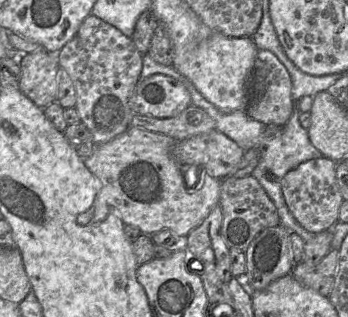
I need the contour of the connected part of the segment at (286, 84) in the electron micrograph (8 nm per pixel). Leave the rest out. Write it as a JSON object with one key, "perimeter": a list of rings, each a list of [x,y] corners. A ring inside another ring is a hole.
{"perimeter":[[[269,50],[257,52],[253,69],[247,80],[247,114],[266,125],[284,126],[293,112],[292,80],[283,63]]]}

